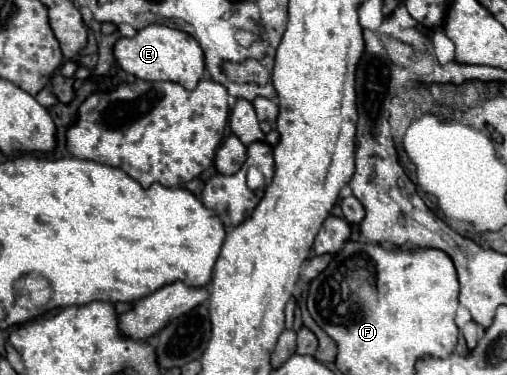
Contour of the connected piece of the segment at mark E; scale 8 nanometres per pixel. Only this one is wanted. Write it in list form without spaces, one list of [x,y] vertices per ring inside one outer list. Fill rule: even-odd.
[[[148,25],[134,37],[120,37],[114,45],[114,57],[128,75],[144,81],[174,81],[186,89],[194,89],[204,75],[204,53],[198,41],[188,33],[166,25]]]

